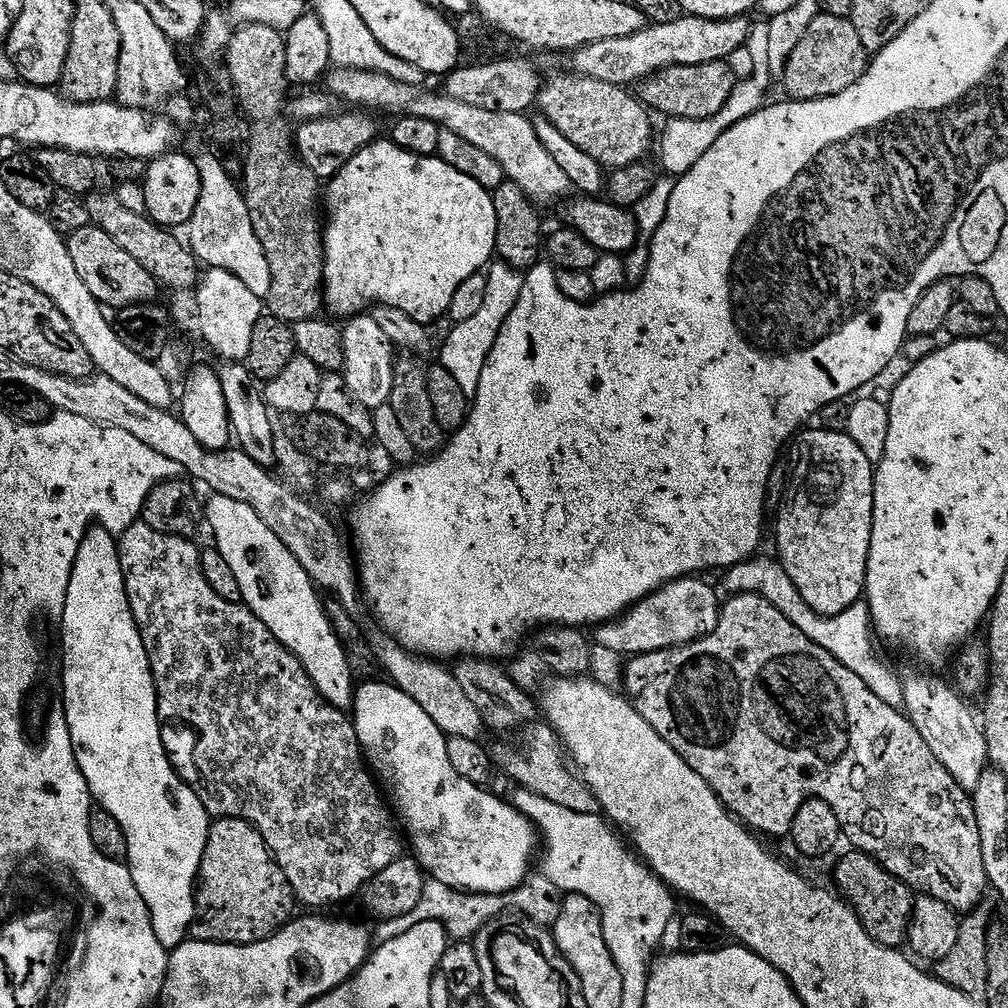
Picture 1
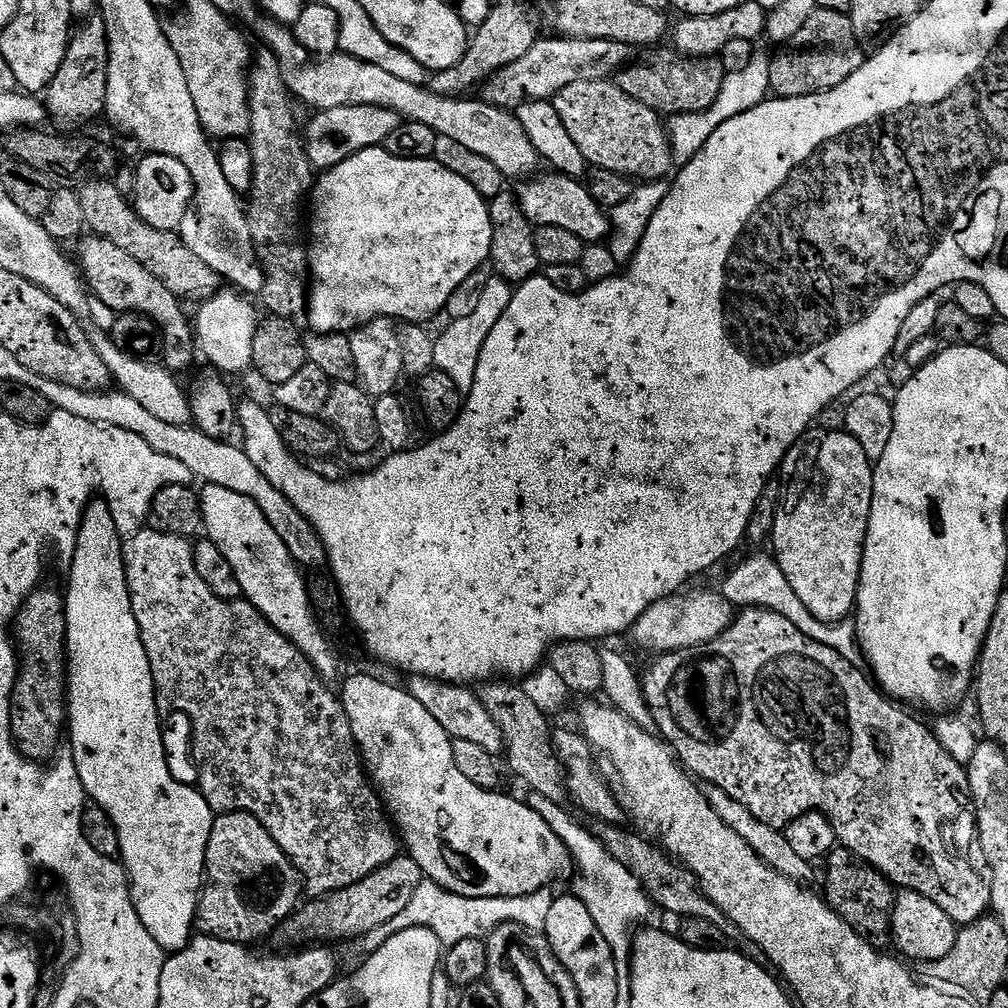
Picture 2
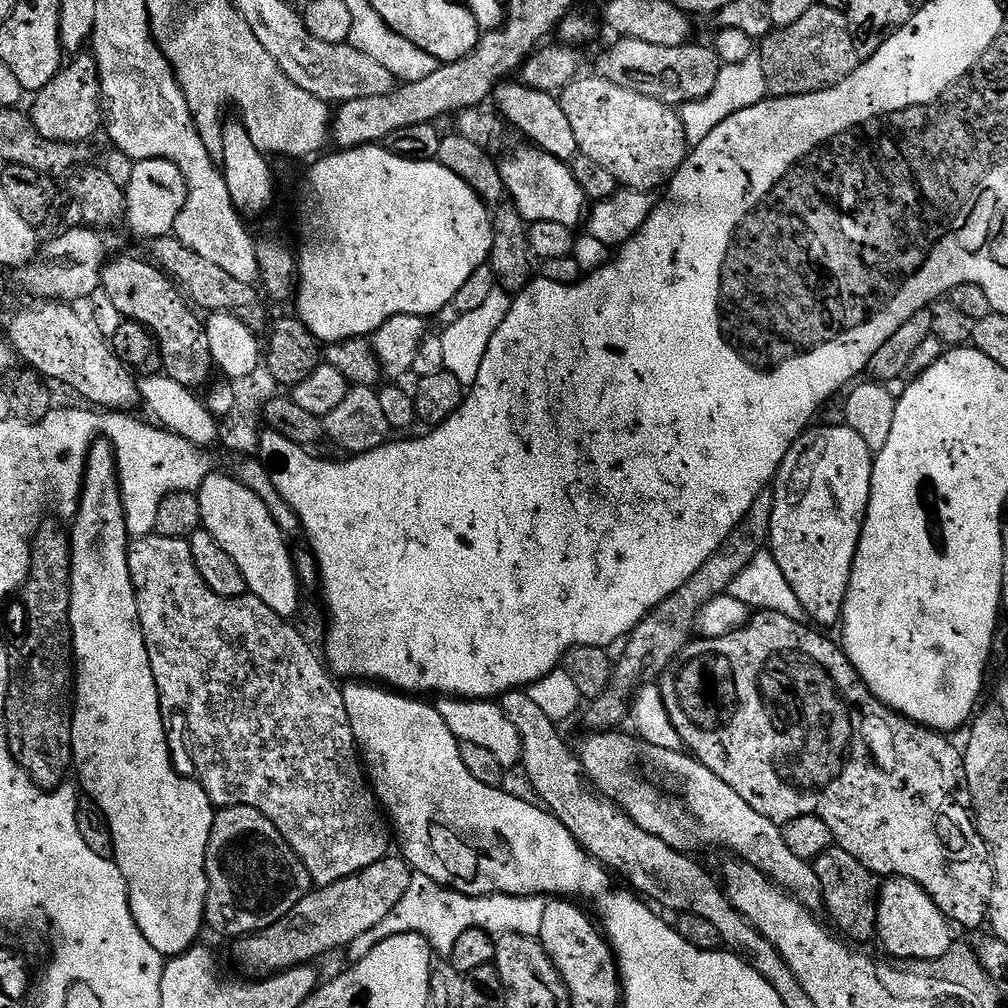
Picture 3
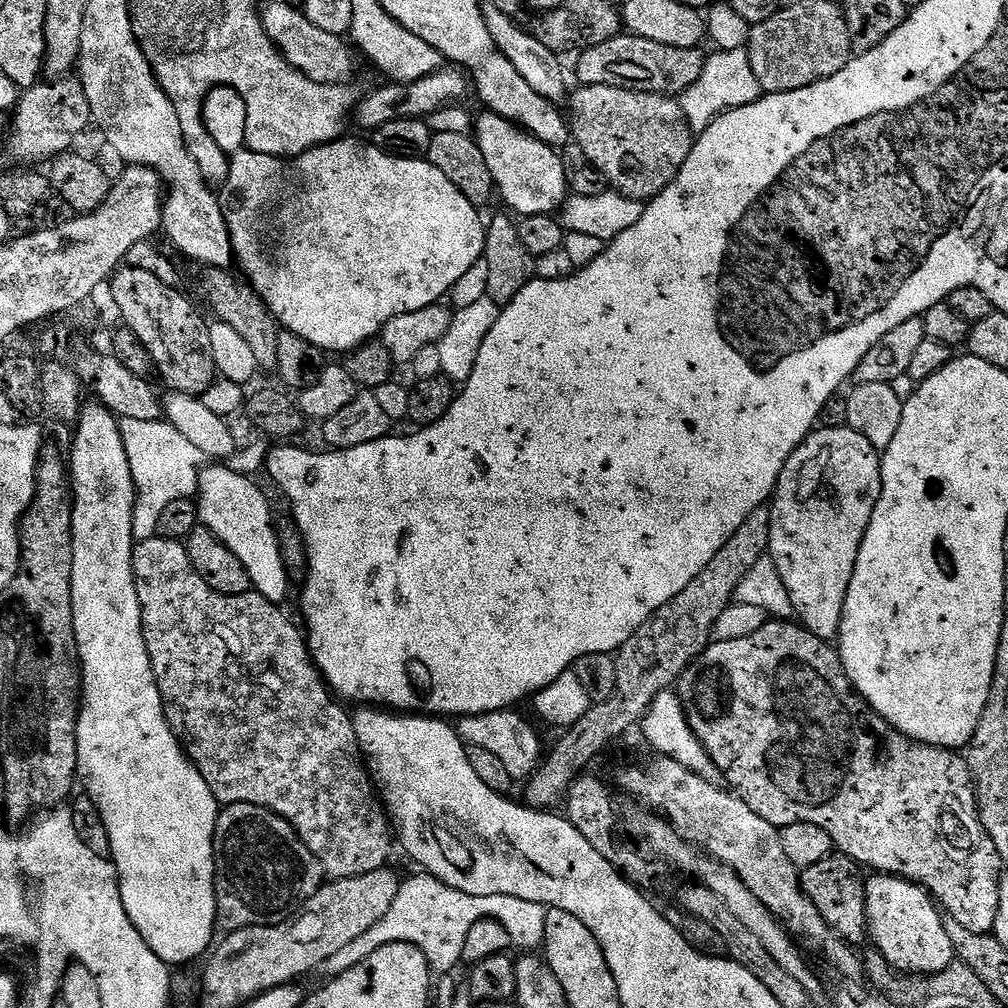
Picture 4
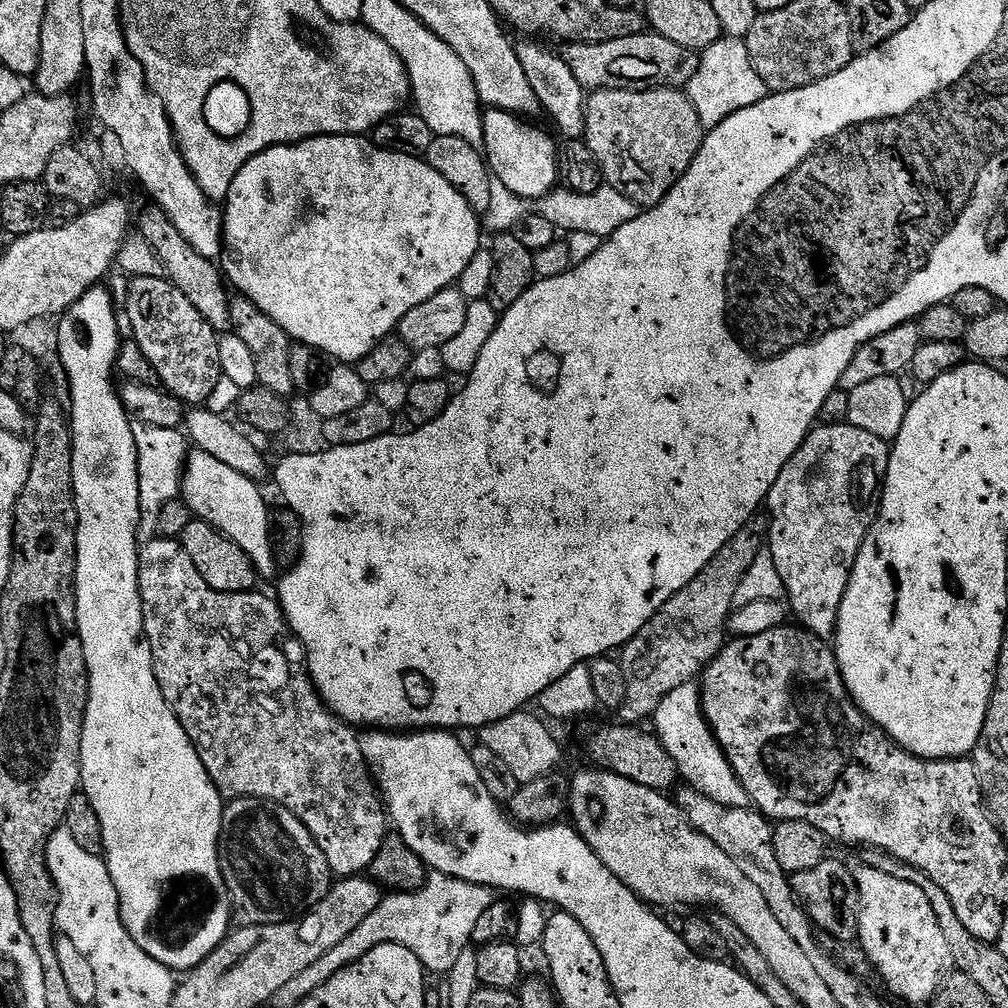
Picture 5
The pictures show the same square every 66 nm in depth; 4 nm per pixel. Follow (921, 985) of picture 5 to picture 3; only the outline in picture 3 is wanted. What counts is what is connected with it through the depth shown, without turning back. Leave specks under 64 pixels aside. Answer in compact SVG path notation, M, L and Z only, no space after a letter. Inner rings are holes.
M899 878L885 879L878 892L876 909L879 924L878 940L879 943L884 943L884 948L888 951L885 953L889 957L897 960L937 960L942 958L942 954L946 954L946 950L952 948L954 937L952 937L953 929L950 927L950 922L944 917L942 910L938 910L935 902L914 881Z

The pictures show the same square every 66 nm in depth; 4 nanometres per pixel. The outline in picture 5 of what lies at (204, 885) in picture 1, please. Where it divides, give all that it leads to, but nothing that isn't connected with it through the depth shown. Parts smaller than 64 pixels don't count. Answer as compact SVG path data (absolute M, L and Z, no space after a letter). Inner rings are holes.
M242 798L230 800L224 805L222 830L220 831L220 867L228 886L228 899L237 925L281 924L297 914L312 911L326 898L332 889L334 873L326 854L314 842L310 830L293 812L268 800Z

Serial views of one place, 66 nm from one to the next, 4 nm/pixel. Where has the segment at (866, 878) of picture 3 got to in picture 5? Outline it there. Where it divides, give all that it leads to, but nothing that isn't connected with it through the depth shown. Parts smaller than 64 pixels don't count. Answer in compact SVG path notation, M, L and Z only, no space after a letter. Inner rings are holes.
M825 858L814 870L802 870L791 873L792 889L798 902L804 907L804 913L811 918L813 924L825 937L833 936L835 943L851 944L860 935L860 891L856 885L853 869L848 869L840 860Z

